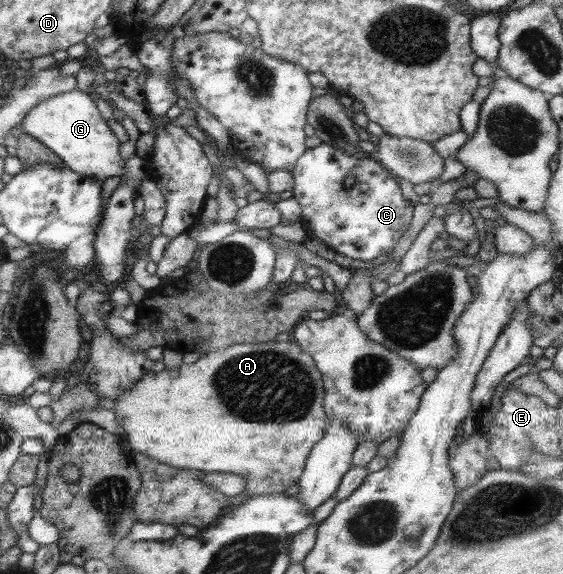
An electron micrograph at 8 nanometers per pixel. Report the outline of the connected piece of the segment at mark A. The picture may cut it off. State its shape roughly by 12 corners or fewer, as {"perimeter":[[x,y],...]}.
{"perimeter":[[296,343],[232,344],[113,401],[132,453],[296,483],[326,433]]}

